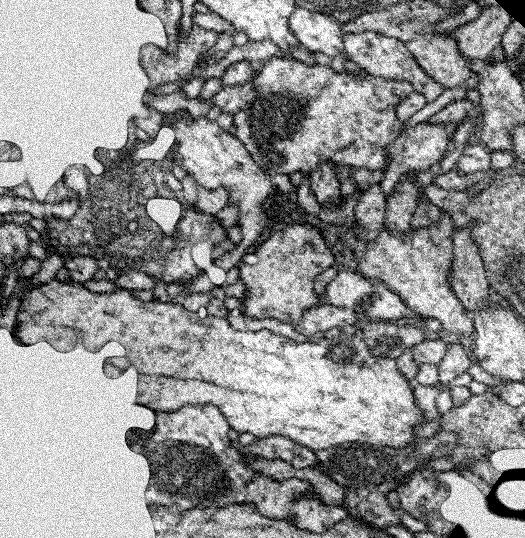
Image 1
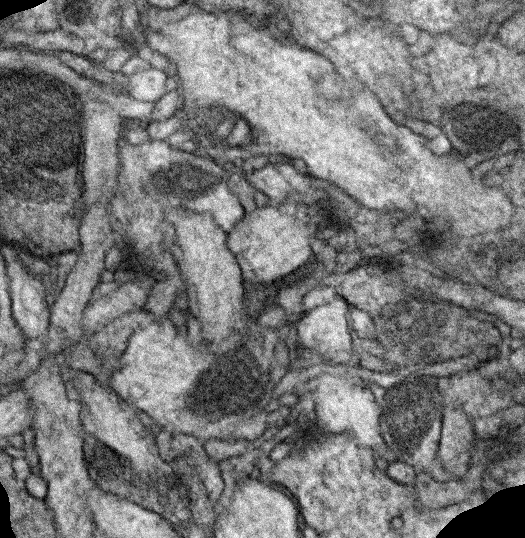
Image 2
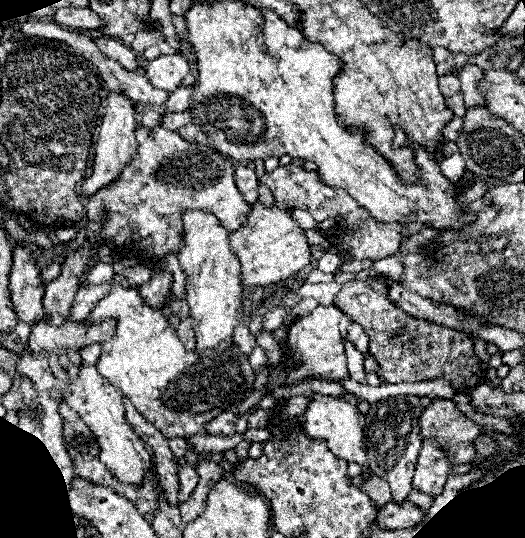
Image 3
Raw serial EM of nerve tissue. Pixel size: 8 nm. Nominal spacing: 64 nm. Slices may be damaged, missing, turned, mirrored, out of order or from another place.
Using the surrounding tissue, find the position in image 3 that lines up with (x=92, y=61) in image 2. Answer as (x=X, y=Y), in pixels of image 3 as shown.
(x=118, y=43)

